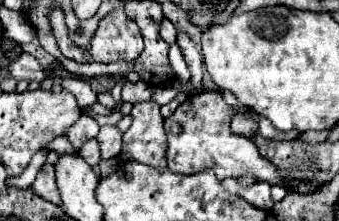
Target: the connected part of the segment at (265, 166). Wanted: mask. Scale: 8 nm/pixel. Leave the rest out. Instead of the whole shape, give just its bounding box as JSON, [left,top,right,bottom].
[165,93,283,185]

